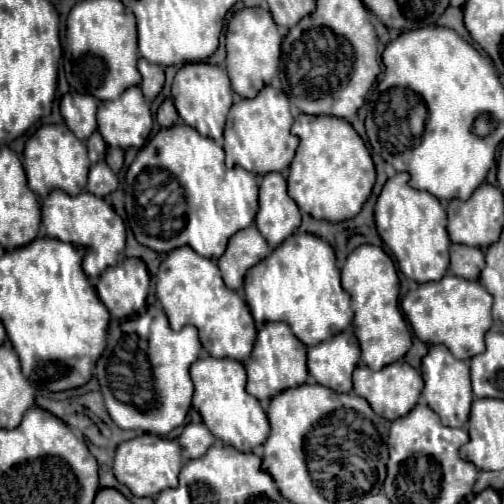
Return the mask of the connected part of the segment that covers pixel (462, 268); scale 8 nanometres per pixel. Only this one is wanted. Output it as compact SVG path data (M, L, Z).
M451 244L451 272L461 278L473 278L477 280L481 270L485 268L485 258L479 248L469 246L457 246Z

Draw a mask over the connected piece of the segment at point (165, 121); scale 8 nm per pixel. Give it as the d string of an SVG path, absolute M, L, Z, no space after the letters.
M171 98L163 100L163 104L159 106L159 110L157 110L157 122L159 122L163 128L165 128L165 126L173 126L173 124L179 122L179 114L177 114Z

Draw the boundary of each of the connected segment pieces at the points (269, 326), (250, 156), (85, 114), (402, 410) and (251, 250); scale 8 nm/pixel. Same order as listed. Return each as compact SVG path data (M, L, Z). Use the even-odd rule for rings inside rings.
M267 322L259 330L253 352L245 362L245 370L247 370L245 390L251 396L255 396L259 402L267 402L281 390L303 384L307 380L305 350L307 350L305 344L295 338L295 334L289 330L289 326L285 326L285 322Z
M265 86L255 98L243 98L235 102L227 114L225 124L225 166L241 166L251 174L281 172L289 166L299 146L299 138L291 130L293 116L289 112L289 100L273 86Z
M65 94L61 98L61 116L69 130L79 138L87 140L97 130L97 100L89 94Z
M403 360L389 364L389 366L381 368L379 372L367 368L365 364L359 364L353 372L353 392L357 396L365 398L369 402L369 406L373 408L373 412L387 420L397 420L397 418L405 416L417 404L421 390L423 390L421 374Z
M251 224L229 238L225 254L217 260L217 266L225 278L225 284L231 290L239 290L243 286L245 272L255 266L265 254L269 254L269 244L261 238L259 230Z

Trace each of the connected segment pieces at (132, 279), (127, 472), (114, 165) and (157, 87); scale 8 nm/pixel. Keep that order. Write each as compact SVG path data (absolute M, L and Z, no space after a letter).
M125 258L121 264L111 266L101 274L97 282L97 294L113 318L129 318L145 306L145 298L149 294L149 282L151 278L145 268L145 262L139 258Z
M141 434L117 446L113 472L135 496L155 496L165 488L177 486L177 474L183 466L181 446L177 440L167 440L155 434Z
M107 148L107 164L113 172L119 172L123 166L123 150L121 148Z
M139 58L137 68L139 68L141 76L143 76L143 80L141 80L141 90L143 90L145 98L147 98L147 100L153 100L153 98L161 92L163 84L165 84L163 68L157 66L157 64L147 62L145 58Z

